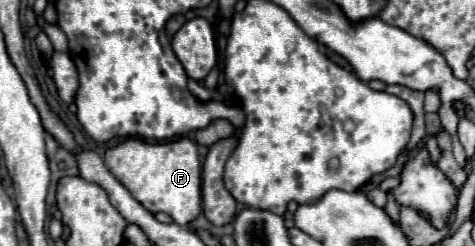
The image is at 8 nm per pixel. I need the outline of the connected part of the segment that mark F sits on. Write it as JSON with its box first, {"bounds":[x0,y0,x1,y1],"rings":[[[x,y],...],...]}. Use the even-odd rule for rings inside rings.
{"bounds":[105,137,201,227],"rings":[[[181,137],[165,143],[125,139],[107,149],[105,165],[147,211],[163,211],[181,227],[189,225],[201,213],[201,163],[197,145],[191,139]]]}

